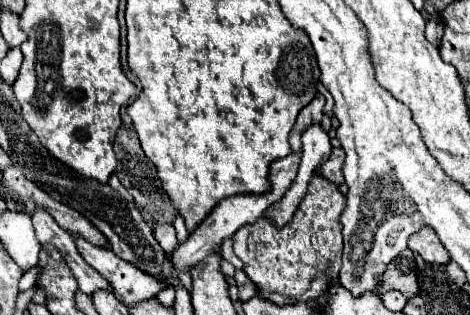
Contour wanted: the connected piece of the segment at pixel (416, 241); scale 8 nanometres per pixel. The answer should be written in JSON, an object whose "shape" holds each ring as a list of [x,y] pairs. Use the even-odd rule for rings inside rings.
{"shape":[[[424,227],[424,229],[416,231],[416,233],[412,233],[412,237],[408,239],[408,247],[412,251],[416,251],[428,263],[446,265],[450,261],[448,251],[440,245],[440,241],[438,241],[432,227]]]}

